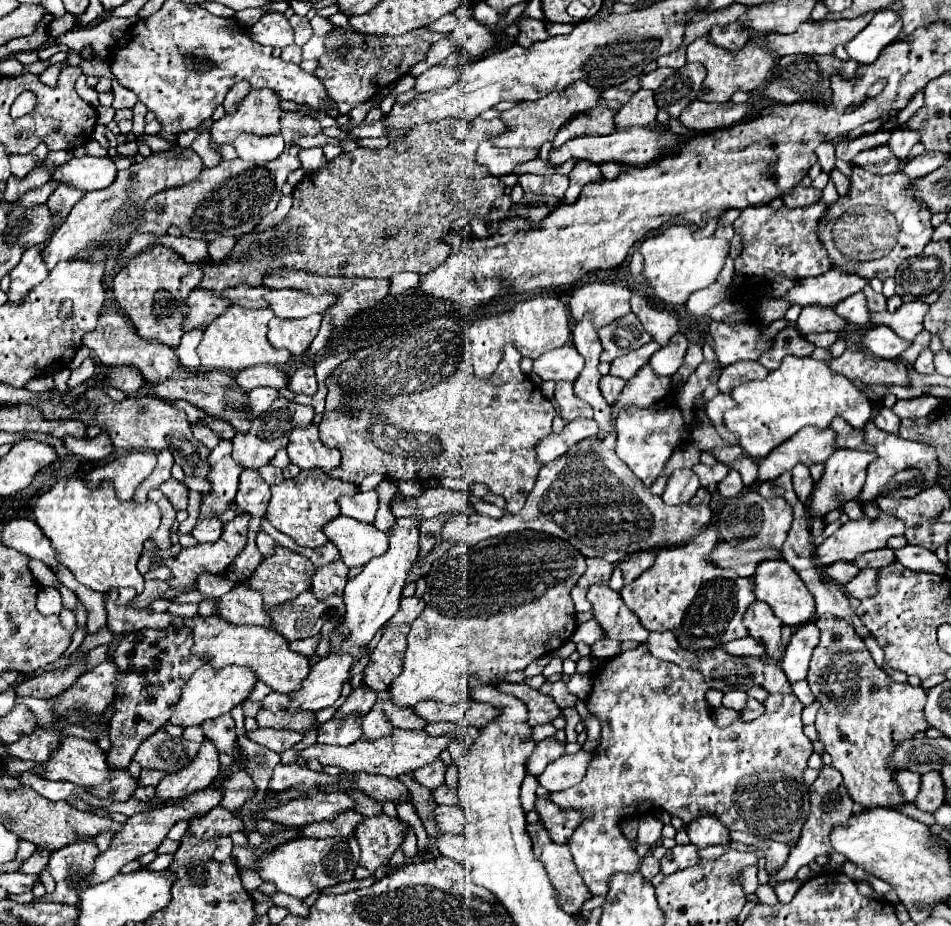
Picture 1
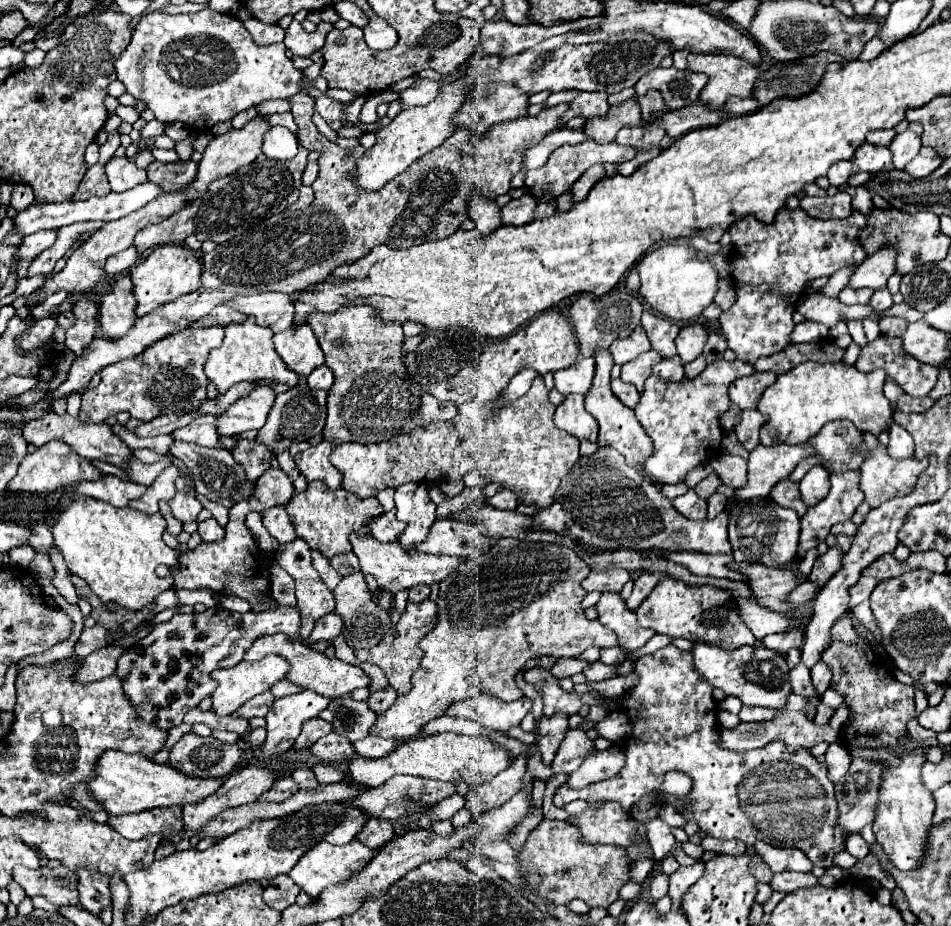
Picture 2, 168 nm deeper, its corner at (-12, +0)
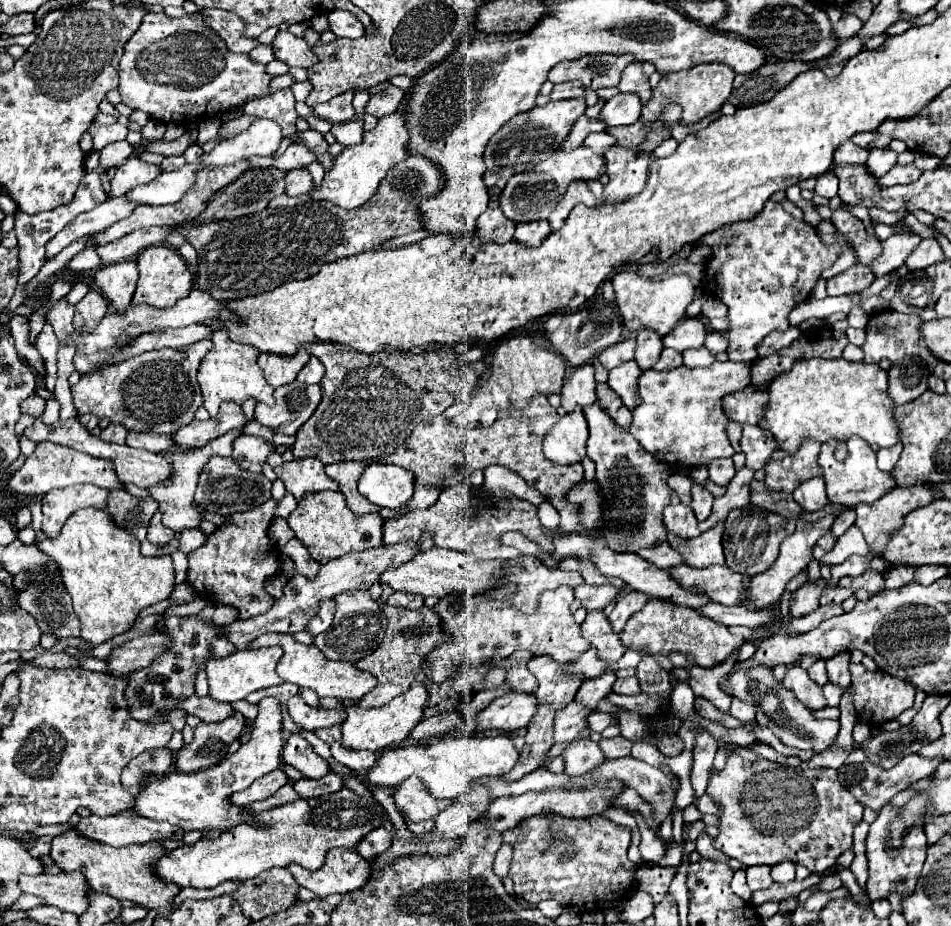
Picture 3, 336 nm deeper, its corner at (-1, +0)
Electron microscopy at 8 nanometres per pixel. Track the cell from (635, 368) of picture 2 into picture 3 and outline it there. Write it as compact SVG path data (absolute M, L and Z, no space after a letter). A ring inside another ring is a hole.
M629 360L617 368L613 368L609 372L609 380L607 384L619 394L619 398L623 400L623 404L633 410L639 404L639 396L637 396L637 378L643 370L637 366L635 360Z

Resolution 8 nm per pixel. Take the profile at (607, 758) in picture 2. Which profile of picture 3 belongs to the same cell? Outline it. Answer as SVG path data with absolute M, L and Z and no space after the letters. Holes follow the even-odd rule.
M631 756L617 758L617 760L607 758L605 764L601 764L599 768L595 768L589 774L591 774L593 780L613 780L615 778L615 780L621 780L625 786L635 788L639 796L647 804L651 804L651 808L653 808L653 820L655 822L663 822L671 814L671 808L673 808L673 802L675 802L675 794L677 794L675 788L679 788L679 784L681 784L681 780L675 774L667 774L661 768L653 768L653 766L649 766L649 764L641 762L641 760L635 760Z

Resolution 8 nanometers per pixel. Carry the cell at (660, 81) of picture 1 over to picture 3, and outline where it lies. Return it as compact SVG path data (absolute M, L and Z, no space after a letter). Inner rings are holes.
M633 62L633 64L629 64L625 68L625 72L623 72L621 82L619 82L617 88L621 92L633 92L633 94L637 94L641 98L643 106L645 106L645 102L649 102L653 98L653 88L649 86L649 78L643 74L641 64L637 64L637 62Z

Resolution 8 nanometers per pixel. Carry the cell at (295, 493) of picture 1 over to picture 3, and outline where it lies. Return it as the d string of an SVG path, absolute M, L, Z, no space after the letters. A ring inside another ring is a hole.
M313 492L305 496L305 500L299 500L293 514L287 518L289 528L295 532L295 538L301 540L301 544L309 550L309 554L321 562L327 564L333 558L339 558L353 550L367 550L381 546L381 526L383 518L377 512L371 514L353 514L341 492Z

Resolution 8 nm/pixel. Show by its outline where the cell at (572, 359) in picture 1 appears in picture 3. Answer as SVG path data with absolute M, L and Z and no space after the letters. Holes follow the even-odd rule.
M583 364L577 366L569 380L565 380L565 384L561 386L561 406L565 408L565 412L573 412L575 408L583 408L583 406L591 406L597 400L595 394L595 378L593 378L593 364Z

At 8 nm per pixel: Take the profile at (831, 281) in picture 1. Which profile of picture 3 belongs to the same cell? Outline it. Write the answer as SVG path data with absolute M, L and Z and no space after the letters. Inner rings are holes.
M895 234L895 236L883 240L881 242L883 252L877 256L877 260L867 264L869 270L879 278L879 276L885 276L887 272L903 266L905 256L909 256L917 248L919 242L921 242L919 236L907 236L907 234Z

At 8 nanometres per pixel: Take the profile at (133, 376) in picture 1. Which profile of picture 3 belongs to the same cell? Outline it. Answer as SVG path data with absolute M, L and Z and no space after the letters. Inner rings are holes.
M205 338L181 350L161 348L143 352L133 360L103 368L101 372L83 374L79 384L71 386L75 410L79 416L95 414L135 432L177 432L195 418L197 408L203 404L197 370L199 362L211 348L211 340Z

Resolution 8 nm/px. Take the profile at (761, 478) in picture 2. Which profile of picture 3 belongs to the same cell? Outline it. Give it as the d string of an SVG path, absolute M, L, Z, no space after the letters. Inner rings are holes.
M743 466L743 468L737 470L735 478L733 478L733 480L729 482L729 486L727 486L727 492L725 492L723 496L715 498L713 510L711 510L709 518L699 524L701 532L705 532L707 528L715 526L717 522L723 522L723 520L727 518L729 510L733 510L733 508L743 508L743 506L749 504L749 484L751 484L753 476L755 476L755 470L751 470L751 468L747 468L747 466Z

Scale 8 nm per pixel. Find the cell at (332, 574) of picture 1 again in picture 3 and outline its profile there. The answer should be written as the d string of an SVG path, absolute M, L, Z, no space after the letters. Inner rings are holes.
M357 590L357 592L343 592L337 594L335 598L337 604L337 612L333 618L331 628L327 628L325 632L321 632L315 638L315 646L329 658L329 660L347 660L347 662L357 662L363 656L369 656L383 640L385 634L377 634L377 630L385 630L383 626L387 626L387 620L383 618L383 610L381 606L371 600L369 592Z

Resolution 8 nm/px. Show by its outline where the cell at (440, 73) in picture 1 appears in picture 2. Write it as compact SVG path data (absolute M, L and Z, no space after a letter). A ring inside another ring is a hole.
M418 78L410 88L406 88L406 90L400 94L402 108L410 108L410 106L424 106L424 104L432 102L432 100L436 98L438 88L440 88L438 82Z

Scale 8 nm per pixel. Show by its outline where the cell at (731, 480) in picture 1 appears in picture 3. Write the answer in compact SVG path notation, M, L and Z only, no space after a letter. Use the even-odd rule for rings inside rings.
M721 458L721 460L711 460L707 464L709 470L709 480L713 480L717 486L727 486L733 480L733 460L731 458Z

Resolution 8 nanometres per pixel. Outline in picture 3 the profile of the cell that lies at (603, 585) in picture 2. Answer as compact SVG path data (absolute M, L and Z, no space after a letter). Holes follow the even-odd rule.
M579 584L573 590L575 590L575 598L581 600L581 606L587 612L591 612L591 610L603 610L617 596L617 588L613 584L601 584L601 586Z

